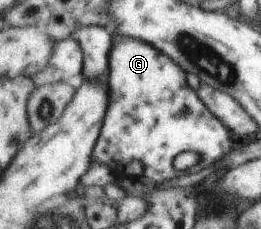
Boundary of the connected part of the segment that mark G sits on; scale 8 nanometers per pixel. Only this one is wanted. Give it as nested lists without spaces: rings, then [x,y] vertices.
[[[113,36],[109,109],[93,156],[112,169],[118,182],[125,178],[168,182],[180,174],[174,168],[178,154],[195,152],[200,158],[198,168],[204,170],[238,146],[233,131],[188,86],[187,72],[173,58],[142,39]]]

